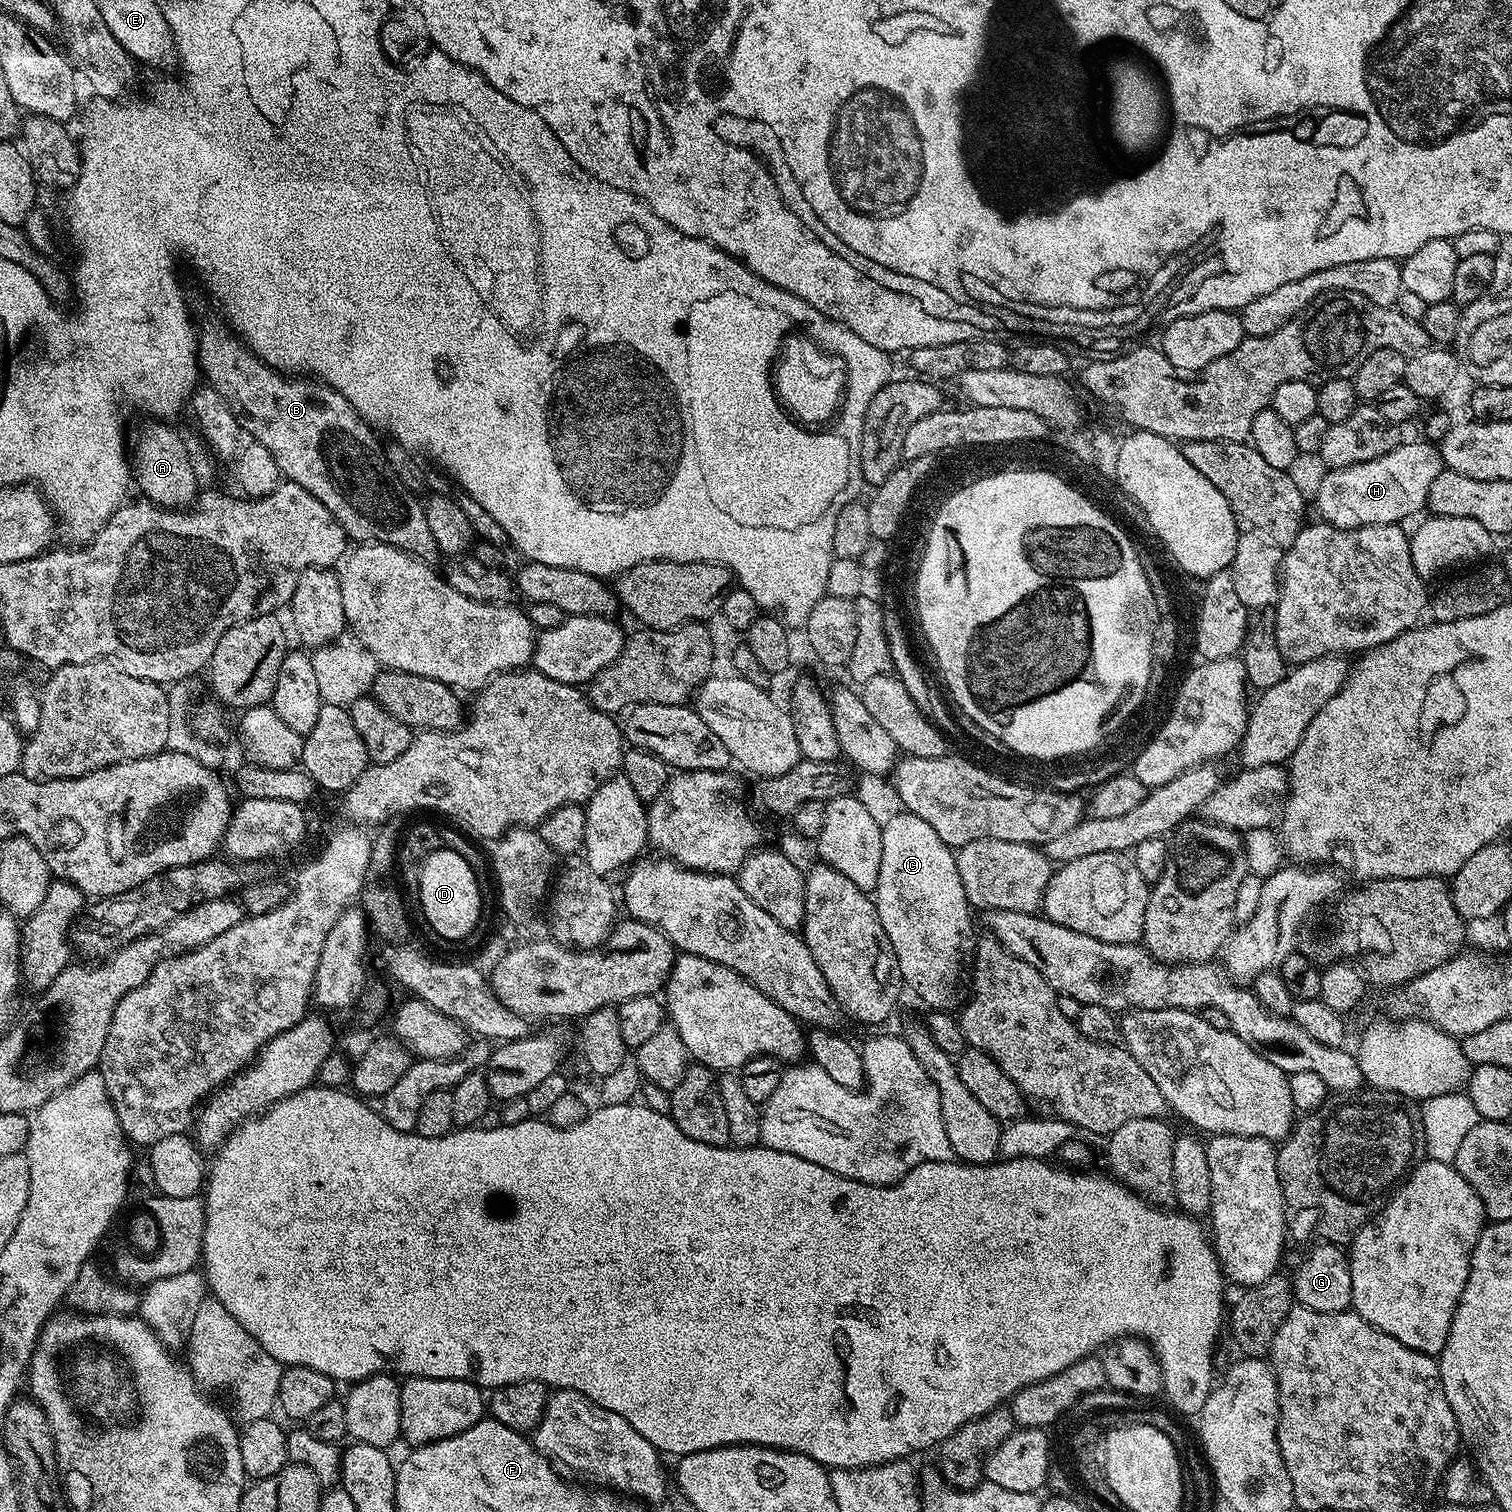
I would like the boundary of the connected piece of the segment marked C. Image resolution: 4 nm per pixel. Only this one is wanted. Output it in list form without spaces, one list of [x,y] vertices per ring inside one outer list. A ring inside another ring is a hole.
[[[907,810],[893,813],[883,821],[882,828],[882,867],[878,869],[878,886],[874,893],[876,901],[876,909],[878,910],[878,918],[882,922],[882,930],[886,930],[886,938],[890,938],[890,946],[894,946],[894,954],[898,958],[898,966],[900,967],[900,979],[905,985],[912,987],[912,992],[927,1007],[932,1010],[948,1010],[953,1006],[956,995],[960,992],[960,979],[966,976],[966,961],[969,959],[970,953],[974,948],[974,935],[972,936],[972,915],[974,909],[968,903],[966,898],[966,890],[962,890],[962,878],[958,878],[958,866],[956,865],[956,852],[946,842],[942,842],[942,838],[938,838],[938,833],[930,826],[928,822],[918,818],[912,812]]]

